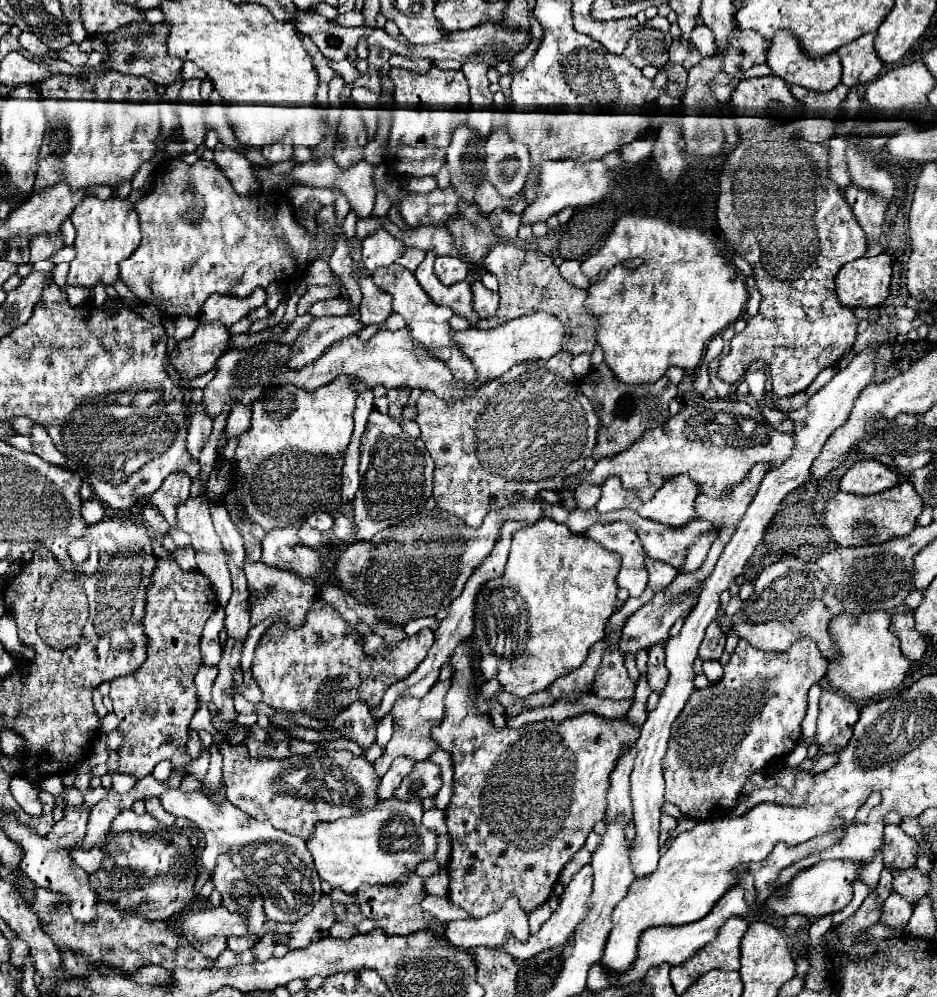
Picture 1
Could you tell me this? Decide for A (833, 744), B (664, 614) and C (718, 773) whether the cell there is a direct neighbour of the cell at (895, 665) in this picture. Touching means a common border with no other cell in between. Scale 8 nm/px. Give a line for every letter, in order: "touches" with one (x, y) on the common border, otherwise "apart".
A: touches (840, 692)
B: apart
C: touches (826, 668)

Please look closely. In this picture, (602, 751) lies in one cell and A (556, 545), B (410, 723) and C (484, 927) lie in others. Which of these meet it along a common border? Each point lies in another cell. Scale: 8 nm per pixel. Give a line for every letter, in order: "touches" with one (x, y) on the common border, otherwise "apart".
A: touches (477, 653)
B: touches (442, 717)
C: touches (501, 906)

